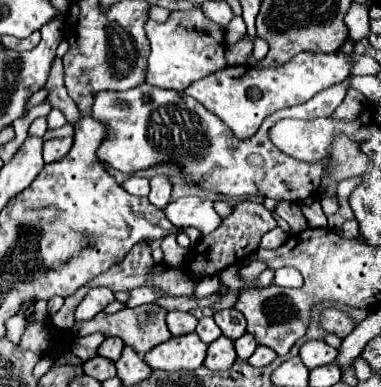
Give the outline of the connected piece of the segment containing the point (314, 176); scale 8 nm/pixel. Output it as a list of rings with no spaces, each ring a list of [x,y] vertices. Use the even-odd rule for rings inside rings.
[[[347,78],[343,84],[339,84],[335,88],[327,88],[323,92],[315,94],[305,104],[299,104],[299,106],[293,106],[293,108],[283,108],[283,110],[277,110],[277,112],[269,114],[267,120],[263,122],[263,126],[259,128],[259,132],[251,140],[245,140],[245,142],[235,140],[233,132],[229,130],[229,126],[225,126],[221,122],[219,116],[209,112],[203,104],[199,104],[197,100],[187,96],[185,92],[165,90],[165,88],[151,86],[151,84],[141,84],[139,88],[131,88],[127,92],[99,92],[95,96],[93,116],[107,126],[109,138],[103,142],[103,146],[99,148],[97,154],[99,154],[101,162],[105,162],[105,164],[109,164],[115,170],[125,172],[125,174],[135,174],[135,172],[141,172],[141,170],[149,170],[155,164],[175,164],[175,166],[181,168],[187,184],[197,184],[207,192],[215,192],[215,194],[221,194],[221,196],[265,196],[265,198],[273,198],[273,200],[303,202],[305,198],[309,198],[313,194],[315,196],[319,194],[321,180],[327,174],[331,158],[327,156],[319,162],[301,162],[297,158],[291,158],[291,156],[283,154],[279,148],[273,146],[273,142],[269,140],[269,128],[281,118],[331,116],[335,112],[335,108],[341,104],[341,100],[345,98],[349,82],[351,82],[351,78]]]

